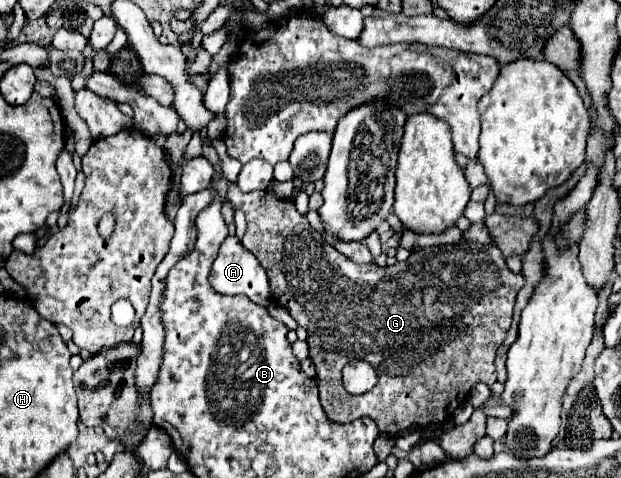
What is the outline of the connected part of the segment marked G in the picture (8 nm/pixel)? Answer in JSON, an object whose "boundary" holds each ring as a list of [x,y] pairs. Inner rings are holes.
{"boundary":[[[227,181],[227,199],[231,201],[231,205],[235,209],[243,209],[245,215],[247,215],[247,231],[241,239],[243,247],[249,249],[261,263],[261,267],[267,271],[269,275],[269,285],[271,285],[271,295],[275,301],[279,301],[279,305],[283,309],[289,311],[289,315],[297,321],[299,327],[305,327],[307,329],[307,345],[309,345],[309,357],[311,361],[315,363],[315,369],[317,369],[317,375],[315,375],[315,381],[317,381],[317,387],[319,387],[319,397],[321,397],[321,405],[327,413],[327,417],[335,423],[351,423],[359,417],[371,417],[379,431],[381,433],[387,433],[387,435],[397,435],[409,427],[425,427],[425,425],[431,425],[431,423],[445,423],[449,421],[449,417],[455,413],[455,409],[459,409],[463,405],[463,401],[467,399],[467,393],[469,389],[475,385],[475,383],[485,383],[485,385],[493,385],[495,383],[495,367],[493,367],[493,359],[495,359],[495,351],[497,347],[503,343],[505,339],[505,333],[511,325],[511,315],[513,315],[513,307],[515,307],[515,297],[517,293],[521,291],[521,287],[525,285],[525,277],[521,273],[513,273],[499,247],[495,245],[483,245],[483,243],[473,243],[473,241],[461,241],[461,243],[455,243],[455,245],[439,245],[439,247],[427,247],[427,249],[419,249],[419,251],[413,251],[409,255],[407,261],[403,263],[395,263],[395,265],[387,265],[387,267],[379,267],[375,263],[367,263],[367,265],[359,265],[359,263],[353,263],[351,259],[347,259],[345,255],[341,255],[333,245],[329,245],[323,235],[319,231],[315,231],[309,221],[295,209],[295,203],[293,201],[287,201],[287,199],[279,199],[275,195],[269,195],[267,191],[253,191],[253,193],[241,193],[231,181]],[[355,359],[363,359],[363,361],[369,361],[375,371],[377,371],[377,385],[363,393],[363,395],[351,395],[345,391],[343,383],[341,383],[341,369],[345,367],[345,363],[353,361]]]}

